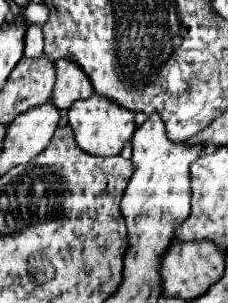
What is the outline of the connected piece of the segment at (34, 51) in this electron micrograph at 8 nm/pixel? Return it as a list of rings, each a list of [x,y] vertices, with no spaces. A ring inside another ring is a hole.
[[[29,25],[27,35],[25,35],[25,57],[37,59],[43,53],[43,31],[39,25]]]

